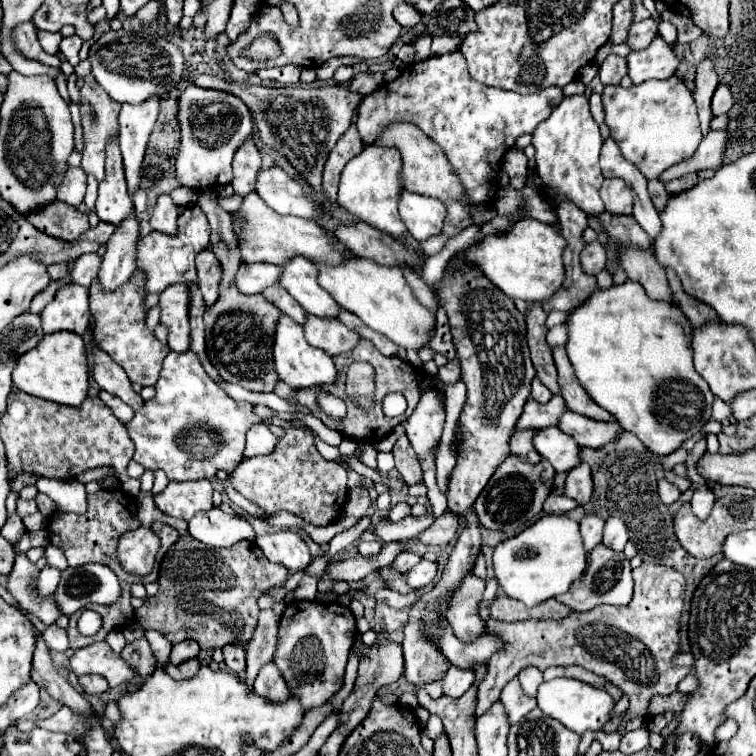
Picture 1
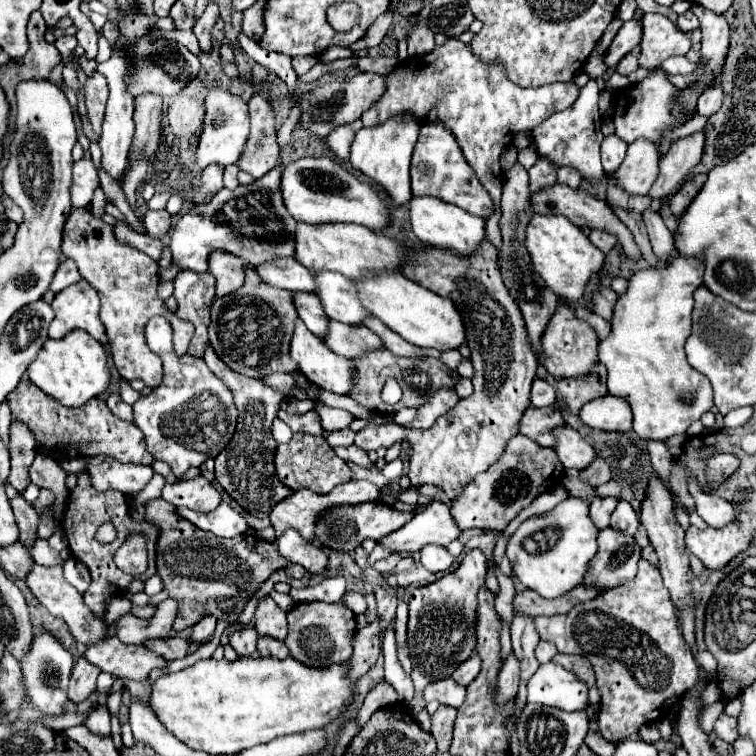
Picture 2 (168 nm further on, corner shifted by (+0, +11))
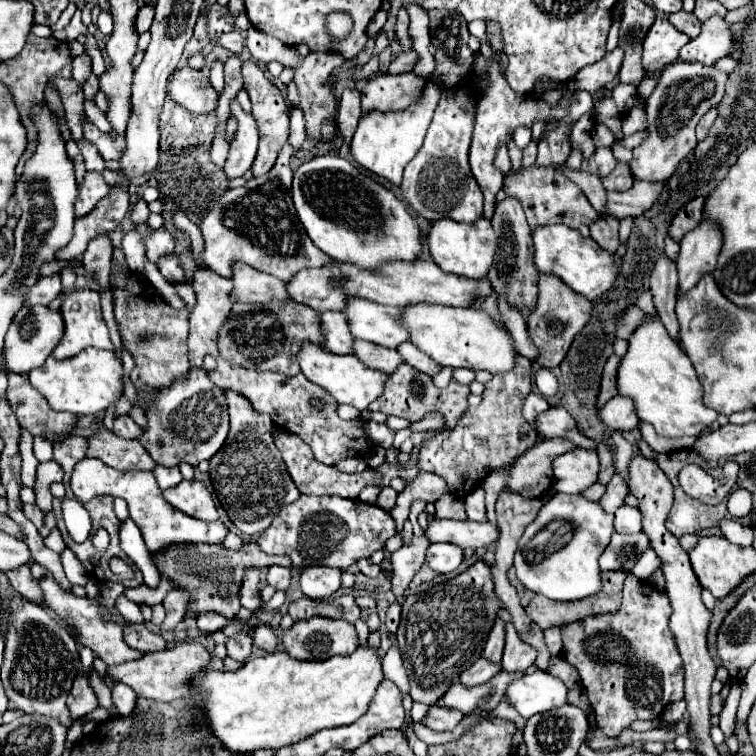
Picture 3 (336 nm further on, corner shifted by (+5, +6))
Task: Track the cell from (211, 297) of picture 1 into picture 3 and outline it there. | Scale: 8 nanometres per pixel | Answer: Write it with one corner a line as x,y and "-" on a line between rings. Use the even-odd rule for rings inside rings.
237,264
233,268
233,302
285,302
291,300
287,294
287,282
281,282
279,278
273,278
269,274
261,274
259,270
253,270
251,266

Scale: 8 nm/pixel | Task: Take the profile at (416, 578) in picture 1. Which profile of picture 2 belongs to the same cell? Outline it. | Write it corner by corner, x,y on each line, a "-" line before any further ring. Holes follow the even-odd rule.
426,545
422,551
420,551
420,563
432,571
432,573
440,573
440,571
446,571
452,567
454,563
454,557
444,549
444,547
438,547
438,545

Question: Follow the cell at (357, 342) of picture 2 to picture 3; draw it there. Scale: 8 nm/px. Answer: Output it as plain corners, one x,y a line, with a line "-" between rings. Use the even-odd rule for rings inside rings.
355,340
355,356
361,358
365,366
373,366
375,370
385,370
389,374
403,364
403,358
397,350
385,350
383,346
365,340

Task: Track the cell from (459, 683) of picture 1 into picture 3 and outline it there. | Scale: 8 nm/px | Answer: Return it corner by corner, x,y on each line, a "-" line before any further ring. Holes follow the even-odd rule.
481,658
481,660
477,660
469,670
465,670
465,674
461,674
461,684
467,686
467,688
485,684
485,682
491,680
493,676
497,676
501,670
503,670
501,664
495,664
495,662
489,662
489,660

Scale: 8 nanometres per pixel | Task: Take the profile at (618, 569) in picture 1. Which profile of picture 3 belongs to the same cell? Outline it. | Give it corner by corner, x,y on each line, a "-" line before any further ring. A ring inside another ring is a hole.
615,532
609,546
605,548
605,554
599,558
601,570
631,570
635,562
641,558
641,554
649,548
649,538
645,532
637,534
619,534

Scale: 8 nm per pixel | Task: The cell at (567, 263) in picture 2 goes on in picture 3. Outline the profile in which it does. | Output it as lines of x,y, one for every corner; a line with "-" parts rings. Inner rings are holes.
543,226
541,230
533,232
535,242
535,264
541,274
555,274
559,276
569,288
577,294
595,300
605,294
621,272
621,258
603,250
591,236
583,238
577,230
569,230
567,226

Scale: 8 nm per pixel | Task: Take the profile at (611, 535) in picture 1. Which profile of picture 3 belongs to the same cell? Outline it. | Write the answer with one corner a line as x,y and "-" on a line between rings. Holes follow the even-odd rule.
623,504
617,512
615,512
615,530
617,532
639,532
641,530
641,512
637,508
631,508
627,504

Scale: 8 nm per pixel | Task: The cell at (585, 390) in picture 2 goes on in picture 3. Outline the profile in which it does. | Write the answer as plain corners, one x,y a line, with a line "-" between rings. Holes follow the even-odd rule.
611,356
609,362
605,364
605,374
603,374
603,382
601,382
601,398
597,402
599,408
605,402
609,402
613,396
617,396
617,366
619,366
619,362
621,362
619,356

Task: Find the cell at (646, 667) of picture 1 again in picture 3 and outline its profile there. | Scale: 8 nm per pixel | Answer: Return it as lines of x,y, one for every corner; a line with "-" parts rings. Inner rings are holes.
633,574
625,578
623,606
617,614
601,614
585,618
585,622
573,622
563,628
565,646
563,656
581,674
581,686
593,706
597,722
607,736
619,736
623,728
635,720
657,720
661,718
667,704
683,698
683,662
669,630
671,604
665,592
653,590
647,582
637,580

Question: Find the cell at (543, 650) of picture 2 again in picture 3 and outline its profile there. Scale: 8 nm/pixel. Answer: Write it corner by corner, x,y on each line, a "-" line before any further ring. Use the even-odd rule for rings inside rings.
549,628
545,630
545,642
551,650
551,656
557,656
561,650
563,650
563,636
561,636
561,630
559,628

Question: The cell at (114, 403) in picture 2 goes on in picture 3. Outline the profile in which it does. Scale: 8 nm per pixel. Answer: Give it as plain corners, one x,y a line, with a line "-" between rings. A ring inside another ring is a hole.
119,416
119,418
115,418
113,434
121,436
125,440
135,440
135,438
139,438
143,434
143,430
129,416

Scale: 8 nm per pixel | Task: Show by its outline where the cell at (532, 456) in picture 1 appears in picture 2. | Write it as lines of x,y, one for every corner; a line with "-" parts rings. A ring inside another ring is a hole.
556,405
542,407
542,409
528,407
520,419
520,433
530,437
542,447
552,447
554,445
552,429
560,425
564,425
564,419

